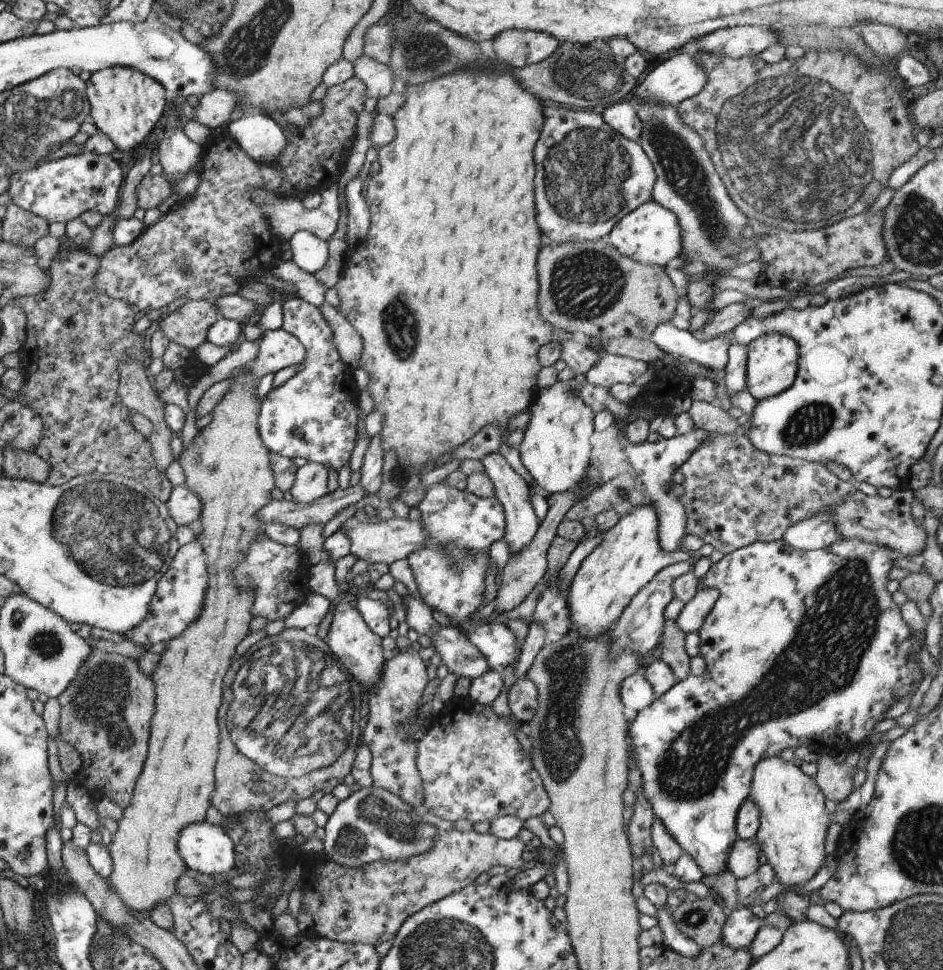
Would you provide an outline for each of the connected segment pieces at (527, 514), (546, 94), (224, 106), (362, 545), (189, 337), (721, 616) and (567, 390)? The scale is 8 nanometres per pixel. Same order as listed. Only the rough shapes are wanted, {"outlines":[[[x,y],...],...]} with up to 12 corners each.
{"outlines":[[[499,452],[481,461],[513,557],[539,534],[530,484]],[[598,39],[511,75],[541,101],[600,111],[635,90]],[[224,89],[199,97],[193,120],[212,130],[229,120],[237,95]],[[353,515],[341,530],[350,553],[391,565],[423,547],[421,522]],[[188,301],[163,316],[172,343],[194,352],[218,320],[216,305]],[[888,547],[711,564],[706,670],[629,728],[726,871],[755,766],[863,750],[920,686]],[[585,374],[537,389],[521,461],[548,495],[585,485]]]}

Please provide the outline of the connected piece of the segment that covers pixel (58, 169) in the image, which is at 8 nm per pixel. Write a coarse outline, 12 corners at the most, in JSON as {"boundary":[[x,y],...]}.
{"boundary":[[84,152],[12,174],[20,208],[66,224],[120,200],[122,168]]}

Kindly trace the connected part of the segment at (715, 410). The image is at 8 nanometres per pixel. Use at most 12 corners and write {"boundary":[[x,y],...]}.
{"boundary":[[692,401],[688,412],[696,428],[734,433],[741,421],[718,403]]}

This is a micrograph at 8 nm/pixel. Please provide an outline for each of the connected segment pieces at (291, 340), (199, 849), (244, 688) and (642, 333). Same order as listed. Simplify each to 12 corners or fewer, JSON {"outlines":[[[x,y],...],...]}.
{"outlines":[[[283,328],[263,330],[240,373],[259,380],[301,364],[305,346]],[[186,825],[177,840],[189,869],[214,876],[235,866],[222,826]],[[305,629],[233,659],[211,805],[349,781],[368,694]],[[608,237],[537,256],[539,313],[649,339],[681,295]]]}

